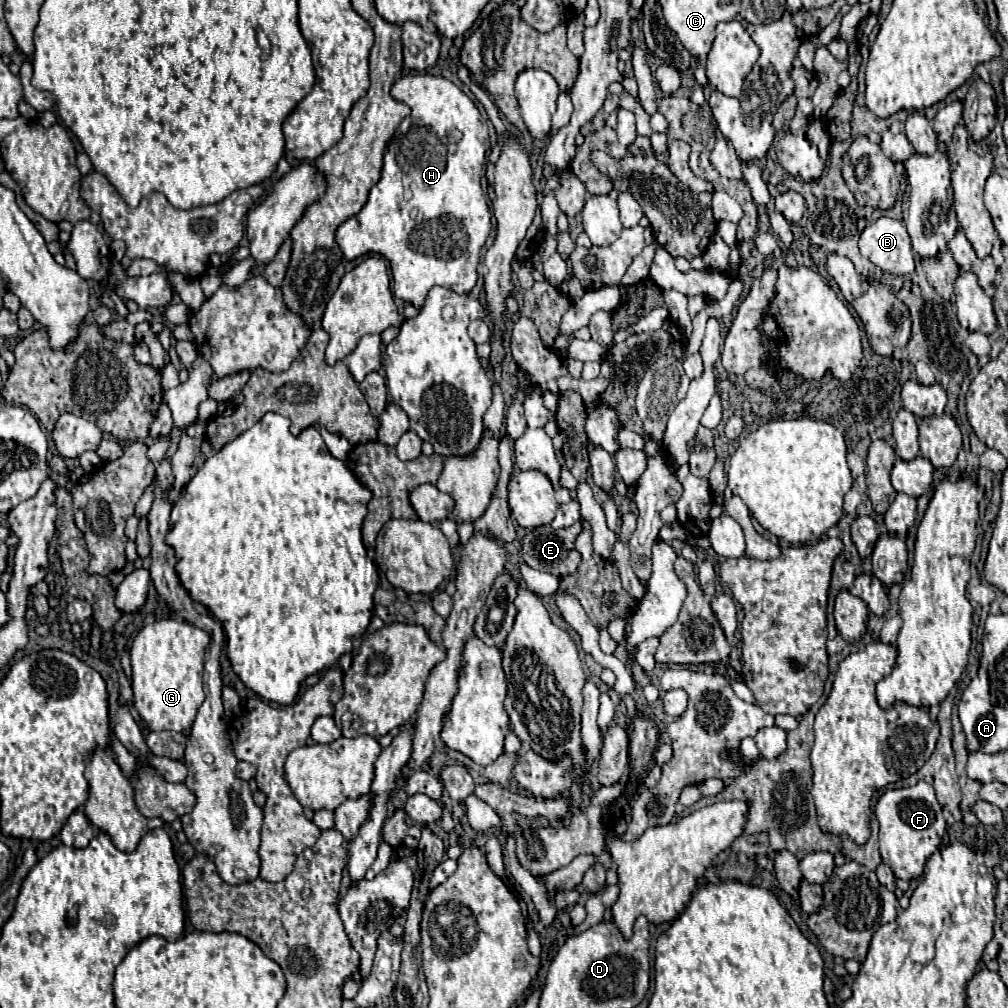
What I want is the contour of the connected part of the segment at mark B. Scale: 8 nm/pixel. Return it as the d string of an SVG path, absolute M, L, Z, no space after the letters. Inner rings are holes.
M878 218L860 234L860 252L884 272L914 272L914 252L904 222L894 218Z

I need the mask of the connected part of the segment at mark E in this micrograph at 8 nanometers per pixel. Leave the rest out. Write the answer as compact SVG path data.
M578 520L570 528L554 530L552 526L540 526L530 530L522 538L524 562L540 572L550 572L554 576L572 574L580 564L580 554L574 548L574 540L582 532L582 522Z

